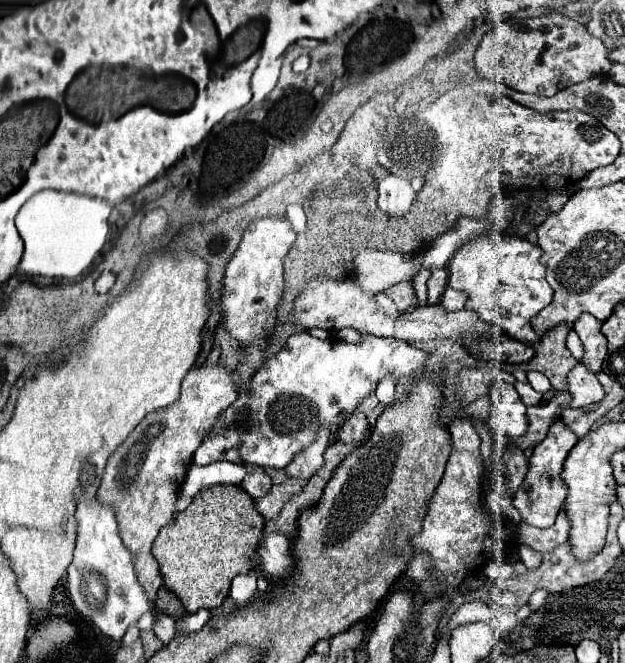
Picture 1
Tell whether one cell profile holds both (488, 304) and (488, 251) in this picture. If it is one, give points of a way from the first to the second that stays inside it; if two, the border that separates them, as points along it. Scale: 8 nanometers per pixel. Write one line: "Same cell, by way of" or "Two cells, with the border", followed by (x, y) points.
Same cell, by way of (488, 278)

